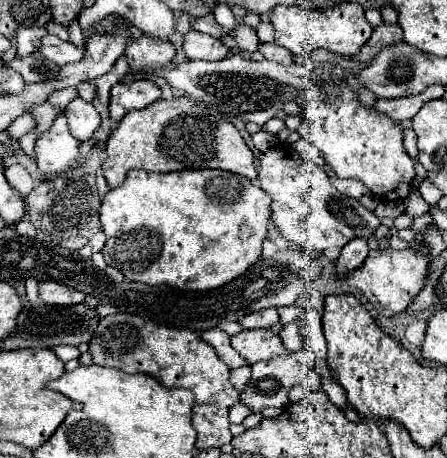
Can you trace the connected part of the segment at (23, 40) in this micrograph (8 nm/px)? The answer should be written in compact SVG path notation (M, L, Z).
M35 27L35 29L21 29L17 33L17 57L23 57L23 55L29 55L31 53L31 45L35 39L41 39L43 35L47 35L47 31L43 27Z

